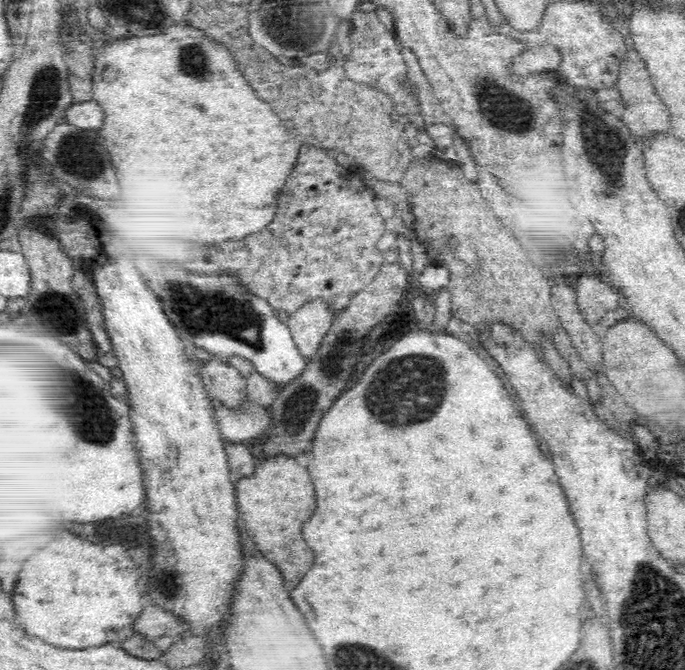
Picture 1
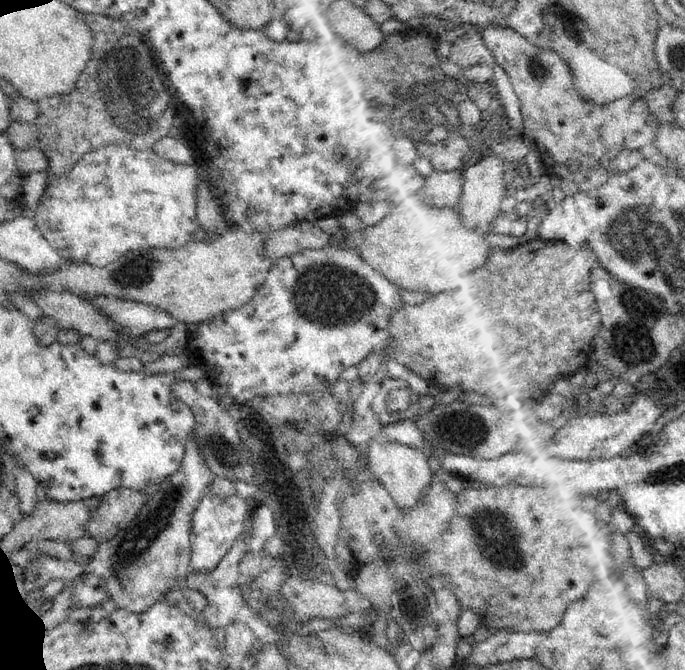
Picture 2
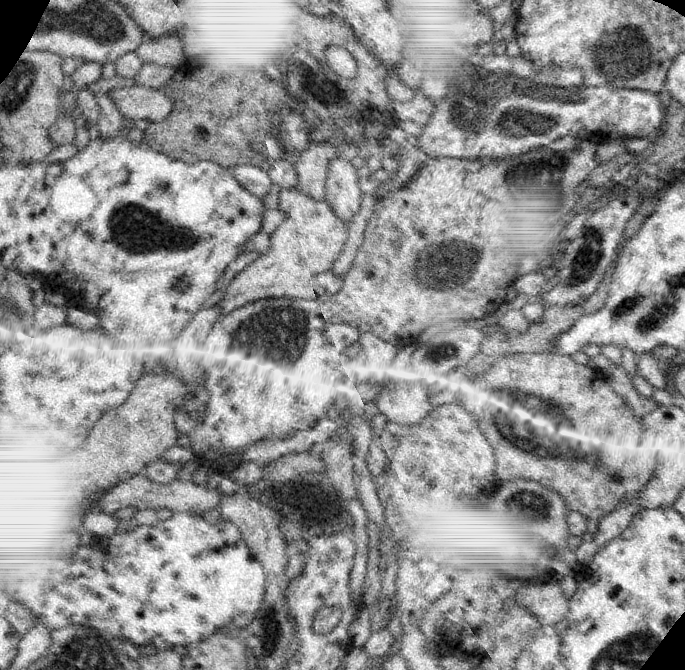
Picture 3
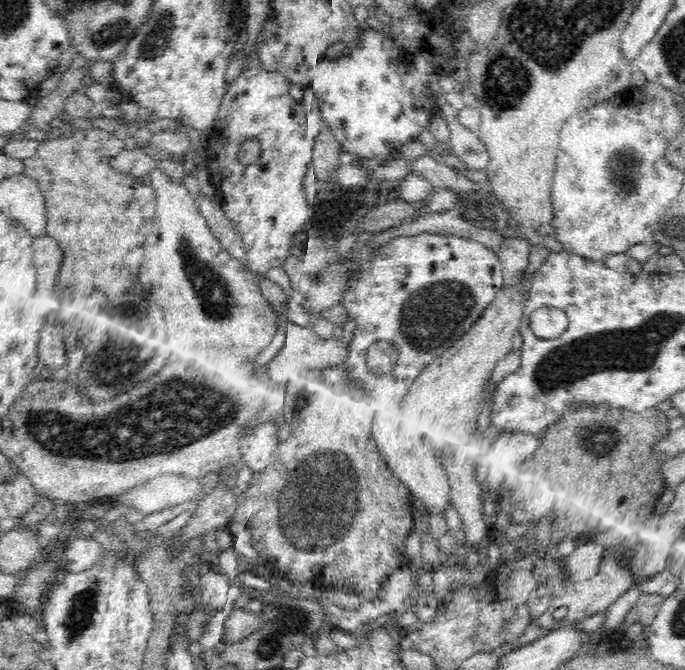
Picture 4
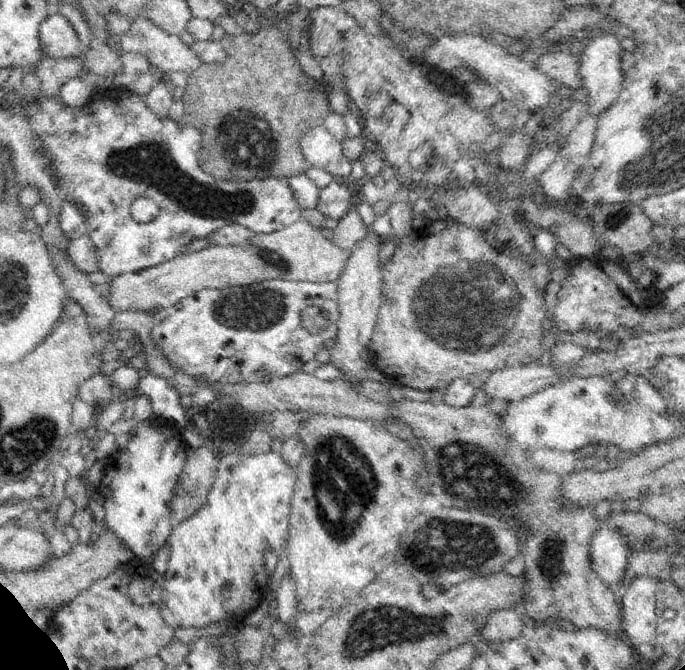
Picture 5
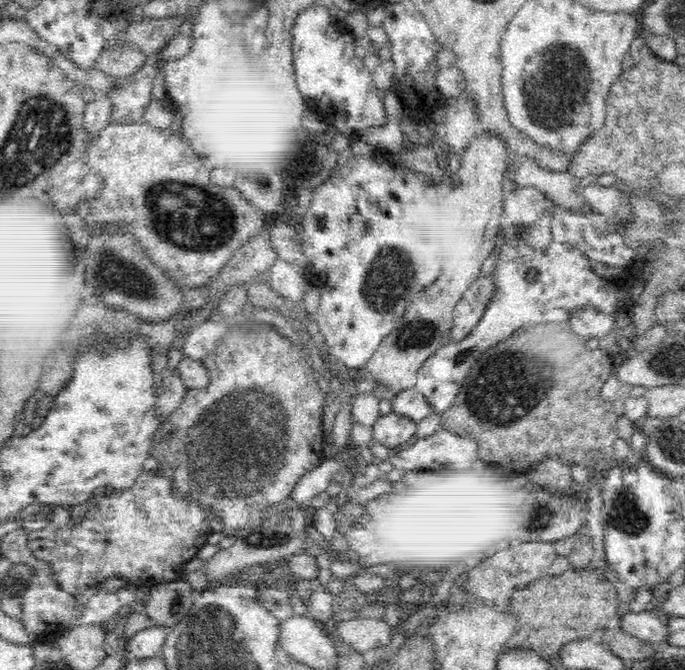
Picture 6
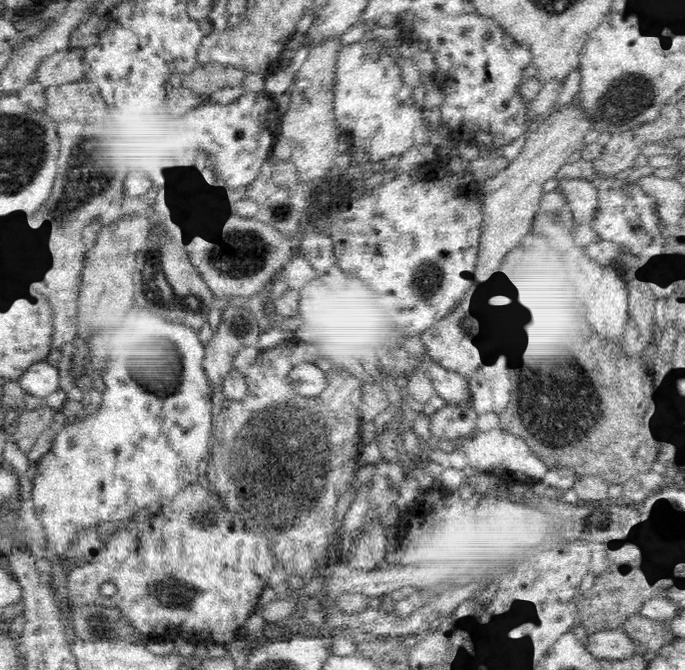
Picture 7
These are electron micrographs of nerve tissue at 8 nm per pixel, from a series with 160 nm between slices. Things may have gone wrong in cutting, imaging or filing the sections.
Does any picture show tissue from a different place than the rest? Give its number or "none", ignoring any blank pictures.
1

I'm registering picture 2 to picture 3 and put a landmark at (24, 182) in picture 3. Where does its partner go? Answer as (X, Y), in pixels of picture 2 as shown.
(213, 21)

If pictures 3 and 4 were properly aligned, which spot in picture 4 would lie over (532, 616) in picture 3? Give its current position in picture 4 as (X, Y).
(59, 240)

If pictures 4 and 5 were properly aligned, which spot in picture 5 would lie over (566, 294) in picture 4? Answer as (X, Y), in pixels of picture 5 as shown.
(142, 247)

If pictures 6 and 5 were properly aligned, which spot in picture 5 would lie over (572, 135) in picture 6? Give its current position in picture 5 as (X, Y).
(2, 250)

